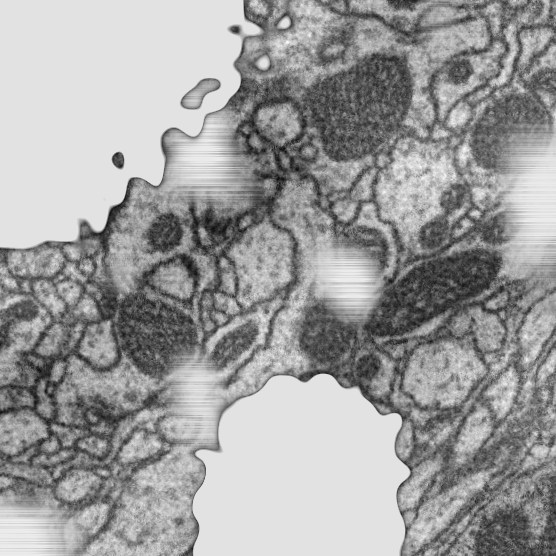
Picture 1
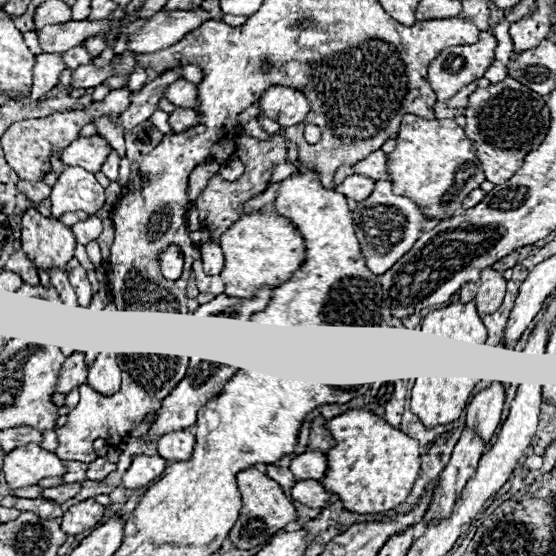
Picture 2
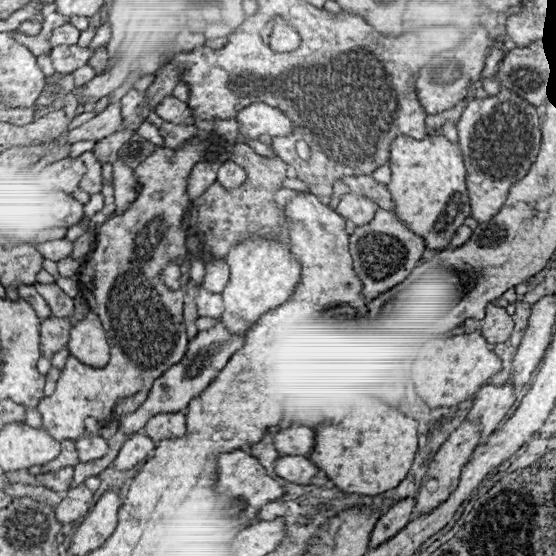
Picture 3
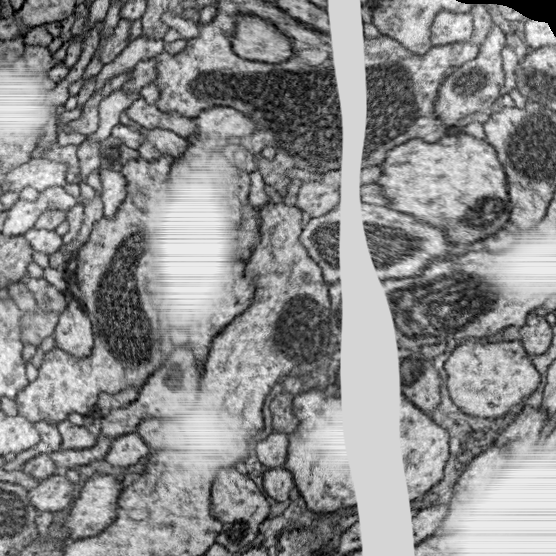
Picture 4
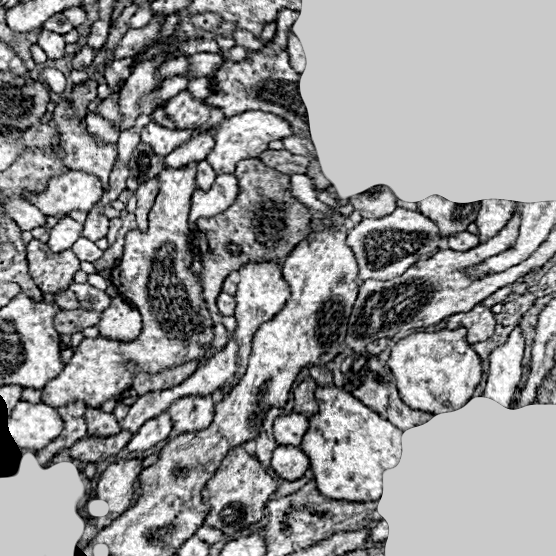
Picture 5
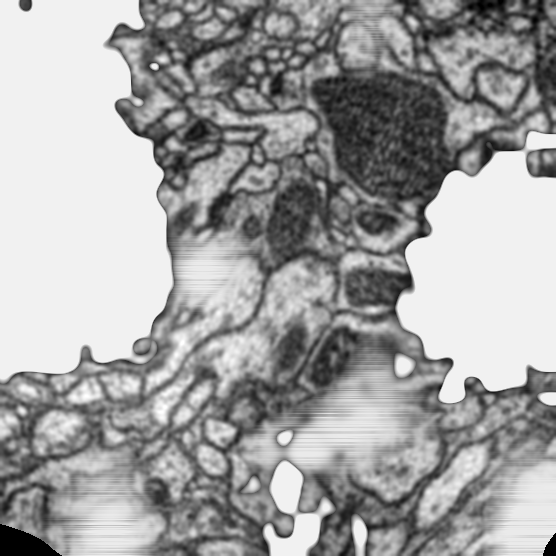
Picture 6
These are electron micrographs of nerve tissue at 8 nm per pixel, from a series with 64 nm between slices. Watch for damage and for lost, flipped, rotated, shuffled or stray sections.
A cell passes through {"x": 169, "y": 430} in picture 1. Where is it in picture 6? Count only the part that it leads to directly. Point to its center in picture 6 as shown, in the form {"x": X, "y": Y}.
{"x": 123, "y": 386}

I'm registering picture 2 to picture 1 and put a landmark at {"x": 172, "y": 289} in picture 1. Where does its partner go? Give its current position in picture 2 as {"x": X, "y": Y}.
{"x": 162, "y": 271}

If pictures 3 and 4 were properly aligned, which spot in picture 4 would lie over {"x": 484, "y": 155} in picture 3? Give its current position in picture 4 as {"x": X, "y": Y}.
{"x": 520, "y": 160}

